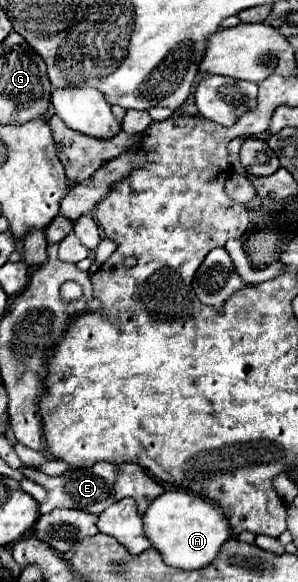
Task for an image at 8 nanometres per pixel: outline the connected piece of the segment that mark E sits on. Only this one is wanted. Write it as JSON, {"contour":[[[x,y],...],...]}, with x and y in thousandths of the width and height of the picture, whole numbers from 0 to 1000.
{"contour":[[[329,794],[302,804],[248,804],[248,808],[221,808],[215,814],[201,818],[154,818],[141,814],[134,808],[114,808],[114,804],[87,804],[87,801],[67,801],[67,811],[114,825],[121,832],[148,835],[161,852],[154,859],[141,863],[134,869],[134,880],[154,883],[181,873],[255,873],[255,876],[289,876],[302,883],[336,883],[349,880],[369,866],[436,852],[456,859],[463,866],[463,883],[477,887],[497,873],[497,866],[530,856],[550,838],[483,811],[483,804],[470,804],[463,797],[376,797],[376,794]]]}

